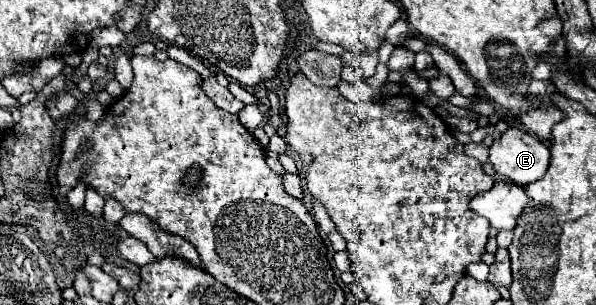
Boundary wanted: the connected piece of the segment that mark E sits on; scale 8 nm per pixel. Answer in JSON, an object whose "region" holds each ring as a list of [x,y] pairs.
{"region":[[[517,127],[501,133],[489,149],[493,169],[519,187],[541,179],[549,167],[549,157],[551,153],[539,137]]]}

